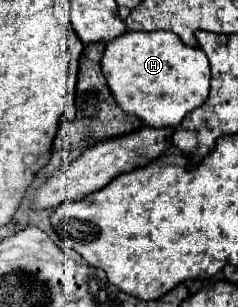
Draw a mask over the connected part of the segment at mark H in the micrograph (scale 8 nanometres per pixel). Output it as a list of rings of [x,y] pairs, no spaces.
[[[128,31],[124,37],[110,41],[102,57],[102,73],[108,81],[116,105],[128,115],[140,117],[144,125],[150,127],[176,127],[190,111],[194,111],[206,101],[210,89],[210,65],[204,51],[198,47],[184,45],[170,31],[150,31],[150,33]]]

